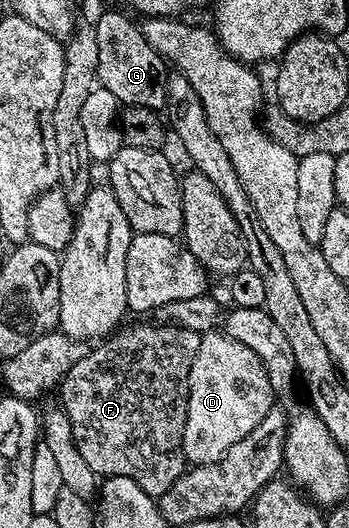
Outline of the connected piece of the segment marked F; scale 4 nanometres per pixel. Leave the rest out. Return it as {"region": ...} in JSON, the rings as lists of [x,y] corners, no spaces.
{"region":[[[162,322],[163,324],[135,324],[132,328],[123,326],[114,334],[106,337],[102,342],[96,343],[94,347],[88,351],[85,358],[81,358],[81,362],[77,362],[69,370],[69,374],[65,374],[62,384],[58,385],[57,393],[61,399],[61,407],[65,410],[65,414],[69,418],[69,423],[73,428],[73,438],[75,439],[77,450],[80,456],[85,458],[89,468],[95,472],[99,478],[109,476],[124,476],[125,478],[133,478],[133,482],[137,482],[137,486],[141,486],[141,490],[145,490],[145,494],[158,498],[161,494],[165,494],[165,490],[169,490],[169,486],[173,486],[173,482],[177,482],[177,478],[185,470],[185,461],[183,459],[183,435],[185,434],[185,422],[187,421],[187,399],[189,398],[189,374],[193,370],[193,358],[199,349],[200,333],[193,330],[185,330],[180,324],[172,324],[170,322]]]}

